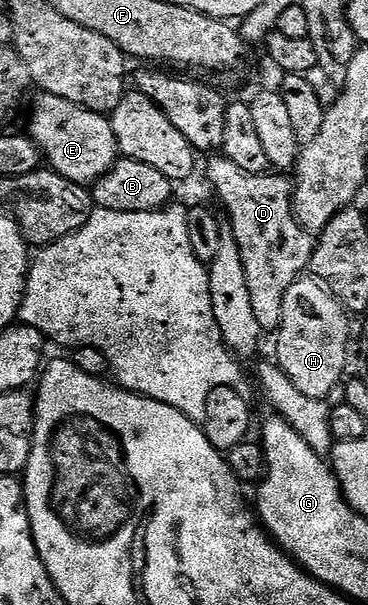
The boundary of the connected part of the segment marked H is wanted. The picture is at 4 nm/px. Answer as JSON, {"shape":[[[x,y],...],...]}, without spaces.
{"shape":[[[300,277],[289,293],[285,293],[274,358],[277,366],[287,374],[289,381],[293,381],[293,385],[297,385],[297,389],[301,389],[301,393],[305,393],[305,397],[327,399],[330,391],[344,382],[347,342],[351,339],[347,319],[348,312],[335,300],[333,293],[314,277]]]}

